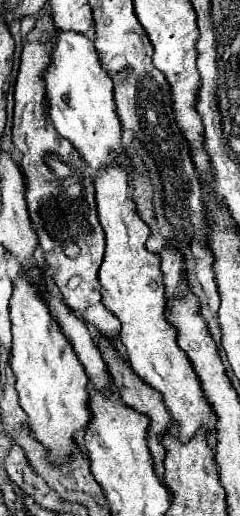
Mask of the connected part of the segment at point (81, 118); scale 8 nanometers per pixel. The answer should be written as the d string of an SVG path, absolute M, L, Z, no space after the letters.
M56 29L50 65L42 71L42 81L46 87L48 115L56 131L78 149L88 165L92 165L94 169L104 167L106 163L110 163L110 151L114 151L116 159L130 167L130 161L122 151L122 127L114 107L112 79L100 67L94 43L86 35Z

